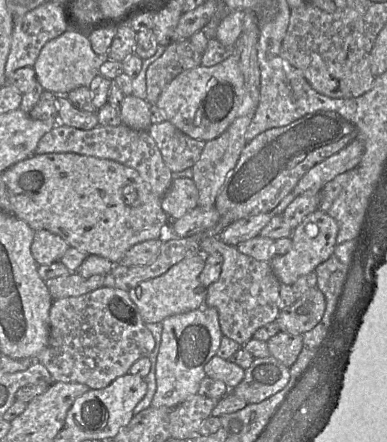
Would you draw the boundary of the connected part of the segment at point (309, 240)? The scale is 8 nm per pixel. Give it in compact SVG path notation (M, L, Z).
M316 210L308 214L294 229L291 235L292 247L284 255L276 255L270 260L273 274L280 283L294 284L297 279L304 276L326 261L334 254L338 234L338 224L326 212Z

